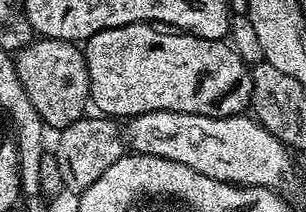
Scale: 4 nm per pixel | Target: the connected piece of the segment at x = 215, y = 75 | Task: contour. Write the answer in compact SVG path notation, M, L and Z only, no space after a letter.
M146 22L103 30L84 41L83 51L89 75L89 99L102 117L132 118L148 112L235 116L250 107L253 73L245 59L225 40L199 38Z

